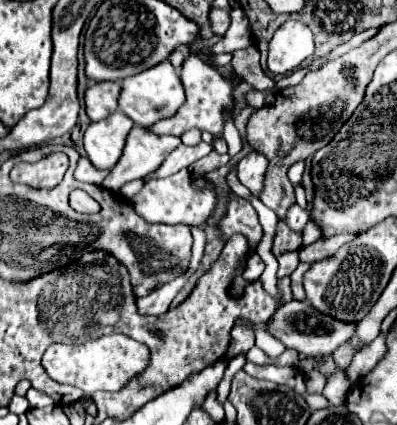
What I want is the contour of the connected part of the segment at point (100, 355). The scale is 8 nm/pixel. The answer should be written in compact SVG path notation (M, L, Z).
M124 334L102 336L94 342L72 346L62 343L52 344L42 358L42 366L52 380L80 388L86 395L96 390L119 391L132 378L142 374L148 368L148 362L150 362L148 347Z

